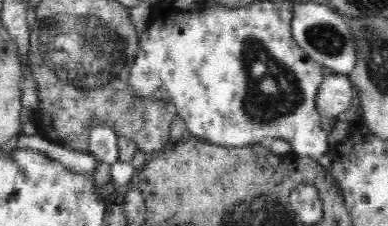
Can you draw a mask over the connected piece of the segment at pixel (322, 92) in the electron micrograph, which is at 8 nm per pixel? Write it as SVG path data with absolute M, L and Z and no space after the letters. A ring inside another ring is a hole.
M325 75L316 94L316 110L335 121L351 106L353 85L348 75Z

